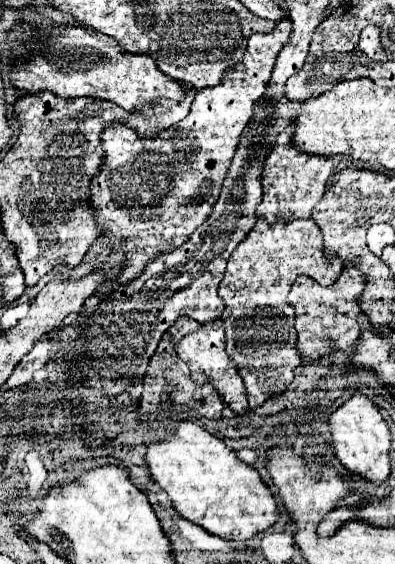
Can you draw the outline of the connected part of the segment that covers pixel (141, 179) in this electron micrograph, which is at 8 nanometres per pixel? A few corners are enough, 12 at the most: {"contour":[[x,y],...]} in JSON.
{"contour":[[292,18],[160,138],[102,132],[92,206],[132,282],[212,214]]}

